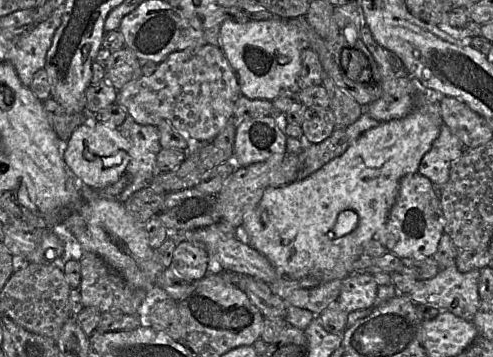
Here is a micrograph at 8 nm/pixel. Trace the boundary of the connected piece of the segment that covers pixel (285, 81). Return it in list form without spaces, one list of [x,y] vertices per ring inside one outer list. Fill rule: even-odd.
[[[274,17],[244,23],[225,21],[220,27],[221,49],[235,71],[240,92],[249,99],[273,101],[283,91],[296,89],[301,53],[308,47],[305,35],[288,19]]]

